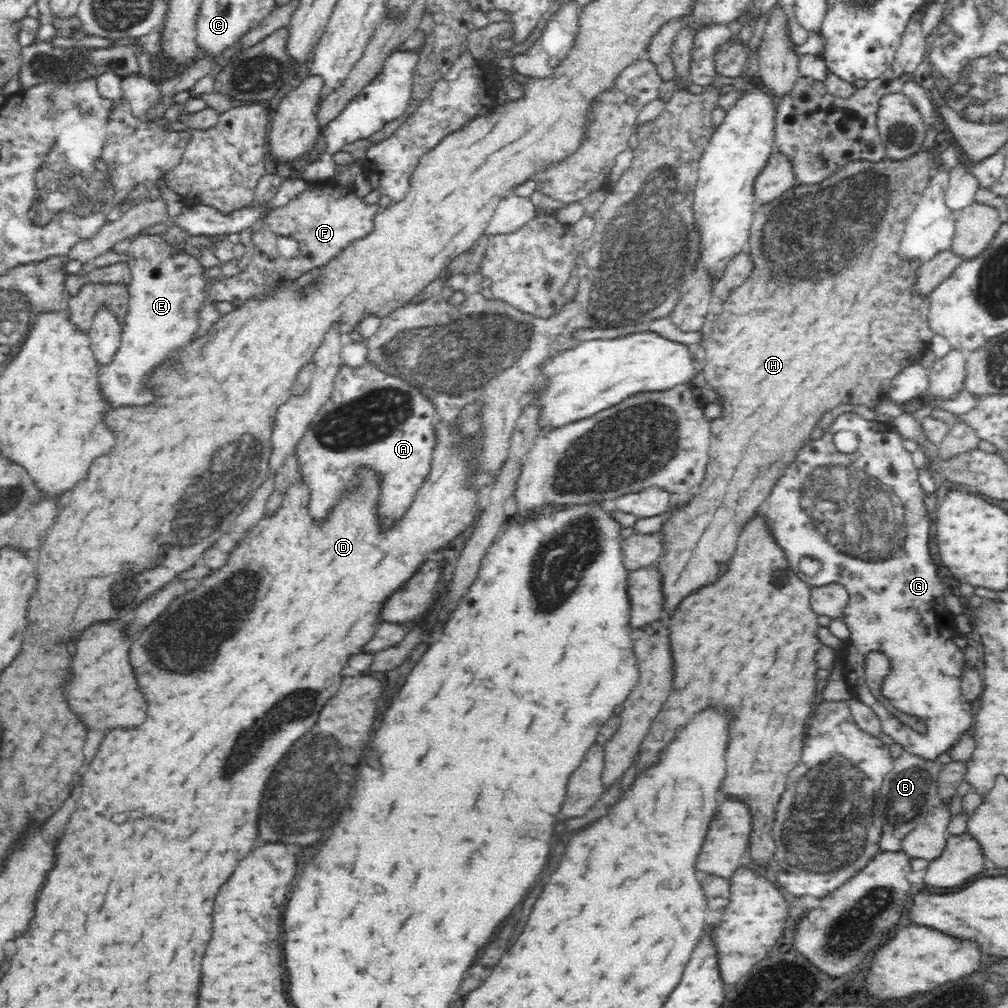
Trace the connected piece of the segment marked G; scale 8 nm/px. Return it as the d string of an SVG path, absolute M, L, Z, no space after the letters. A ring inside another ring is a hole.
M846 412L840 414L835 418L830 426L824 431L824 434L814 440L810 440L810 444L806 444L802 448L802 452L796 454L794 462L788 464L784 470L782 470L782 476L778 482L774 484L772 492L770 492L769 498L763 503L758 511L762 511L764 515L768 516L768 525L772 526L772 532L778 530L778 540L782 540L782 548L786 548L786 554L790 556L790 564L794 568L794 572L800 572L800 560L802 558L814 558L818 560L820 564L826 564L822 566L814 576L808 576L806 582L810 586L822 586L828 583L840 583L846 587L849 594L849 601L846 605L844 615L842 617L847 628L850 632L850 645L848 645L848 654L846 654L846 673L845 681L848 682L848 687L850 687L851 692L856 698L860 698L862 703L866 702L866 692L862 692L862 688L868 690L868 685L864 684L866 682L865 677L865 660L866 655L872 651L882 651L886 653L886 656L890 661L890 672L884 678L881 684L881 692L884 698L890 702L890 705L898 709L904 714L909 714L910 716L916 716L919 720L924 722L926 725L926 730L922 733L922 736L918 740L910 740L910 746L908 746L908 751L916 754L917 756L922 756L927 760L936 759L943 752L949 752L952 746L956 746L964 736L968 734L972 735L972 730L975 725L974 708L972 704L962 695L961 684L962 676L964 675L964 668L966 668L967 660L964 656L964 651L962 648L958 647L958 627L955 625L954 612L946 609L946 596L948 594L948 586L940 580L938 576L938 570L936 570L936 562L932 560L932 554L930 554L930 530L932 530L932 522L928 518L928 512L925 508L925 493L923 492L920 483L918 482L918 466L912 461L910 457L911 452L906 451L902 447L903 438L894 431L890 424L882 421L868 421L862 419L860 415L856 412ZM841 430L851 431L855 433L858 438L857 449L852 453L842 453L836 449L836 445L833 443L833 435ZM860 533L871 533L870 538L860 538Z

